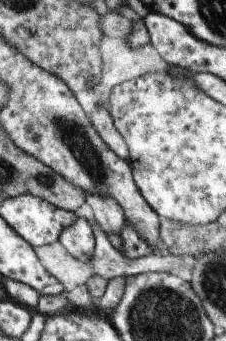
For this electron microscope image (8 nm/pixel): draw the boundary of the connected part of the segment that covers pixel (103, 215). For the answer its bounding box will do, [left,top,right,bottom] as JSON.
[85,194,124,238]

